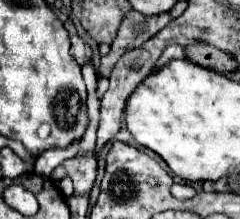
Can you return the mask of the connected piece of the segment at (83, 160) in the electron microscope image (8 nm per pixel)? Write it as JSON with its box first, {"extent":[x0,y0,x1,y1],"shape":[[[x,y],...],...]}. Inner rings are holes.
{"extent":[52,153,96,195],"shape":[[[92,153],[76,155],[58,165],[52,177],[70,177],[74,183],[74,195],[84,195],[92,189],[96,179],[96,159]]]}

